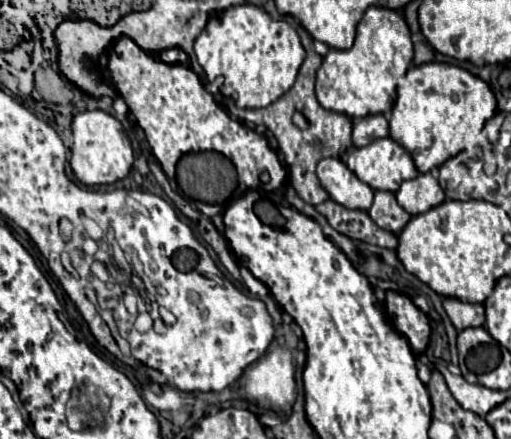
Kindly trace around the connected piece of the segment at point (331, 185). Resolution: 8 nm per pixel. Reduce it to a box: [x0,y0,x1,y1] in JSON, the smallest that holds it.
[317,157,373,211]

